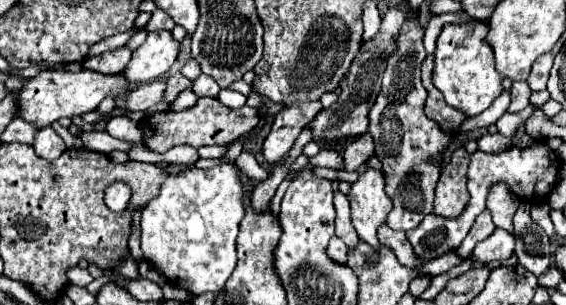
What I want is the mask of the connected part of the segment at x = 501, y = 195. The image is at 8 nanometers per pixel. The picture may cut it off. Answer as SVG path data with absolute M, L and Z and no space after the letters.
M494 185L486 207L492 213L492 221L496 223L496 227L502 227L502 229L514 233L513 217L520 203L518 197L508 191L508 187Z

